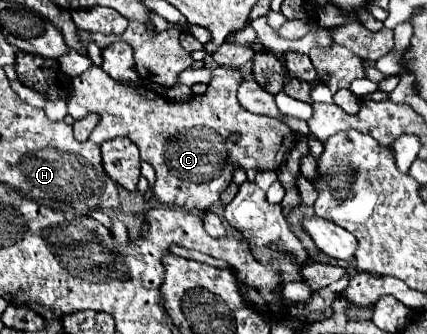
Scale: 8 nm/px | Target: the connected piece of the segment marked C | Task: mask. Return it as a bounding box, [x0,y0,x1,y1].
[69,67,295,211]

